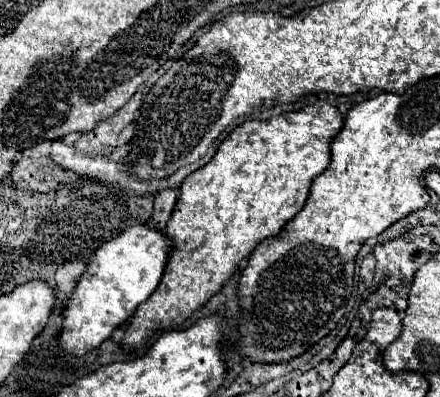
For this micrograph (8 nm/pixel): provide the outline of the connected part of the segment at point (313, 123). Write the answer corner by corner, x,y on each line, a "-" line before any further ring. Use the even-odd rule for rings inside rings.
316,100
314,104
308,104
296,112
280,114
270,120
246,120
236,126
218,146
214,158
204,168
192,172
180,186
178,202
164,230
174,244
164,276
152,296
136,308
126,328
122,346
142,346
160,330
182,324
224,286
224,282
232,276
240,262
250,256
260,240
278,234
280,228
302,210
310,192
310,182
328,168
330,144
342,126
342,114
326,100

